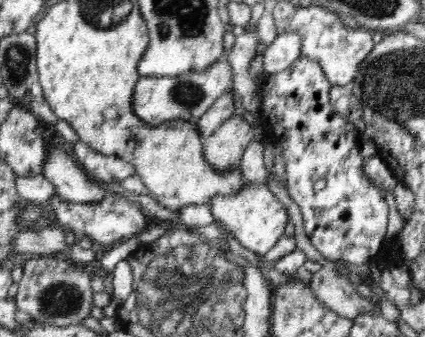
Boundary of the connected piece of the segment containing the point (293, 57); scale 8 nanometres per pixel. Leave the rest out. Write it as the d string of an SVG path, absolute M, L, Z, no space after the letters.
M282 33L263 52L263 67L271 75L292 66L302 55L302 39L298 34Z

